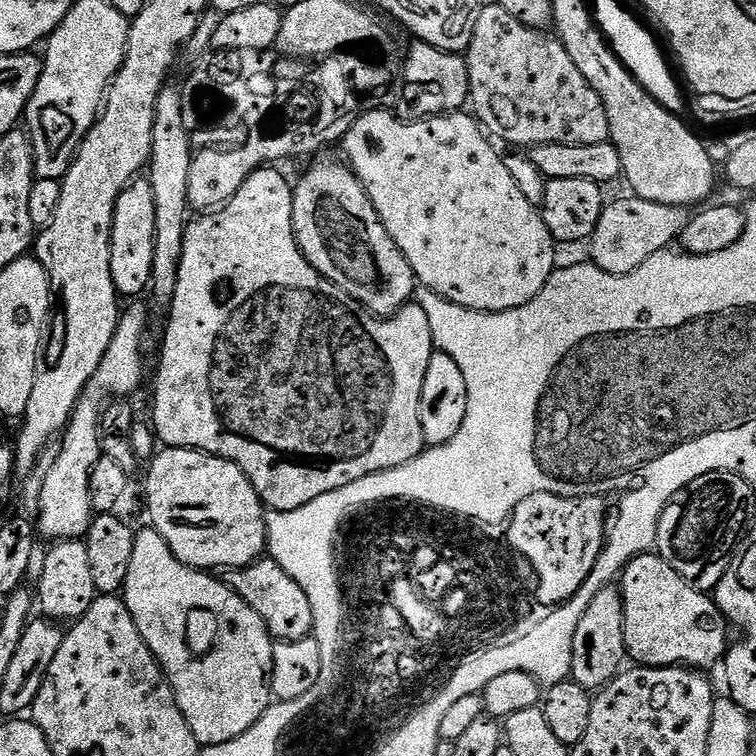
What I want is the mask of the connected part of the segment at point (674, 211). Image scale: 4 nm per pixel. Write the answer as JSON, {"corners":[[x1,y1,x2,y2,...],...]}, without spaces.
{"corners":[[628,194,625,200,605,203,598,218,598,226,590,241,591,263,597,264,606,274,630,274,654,254,671,249,686,230,690,219,689,209,678,206,662,206,658,202,642,200]]}

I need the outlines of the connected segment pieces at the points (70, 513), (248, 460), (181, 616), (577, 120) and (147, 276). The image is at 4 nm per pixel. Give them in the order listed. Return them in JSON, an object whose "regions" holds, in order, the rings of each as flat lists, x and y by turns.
{"regions":[[[140,302,132,304,120,313,120,321,114,330,114,338,98,366,94,378,85,386,78,398,76,409,68,419,68,426,59,441,60,453,55,453,52,466,44,475,44,485,40,491,38,532,41,537,49,536,49,541,79,540,87,537,94,513,90,502,90,474,101,458,100,414,106,405,117,398,131,397,131,392,140,388,144,380,144,335,148,332,148,312]],[[265,166,258,169,257,172,252,172,250,178,246,178,246,182,242,182,242,186,228,199,224,207,217,208,207,214,197,215,189,223,184,235,182,262,178,266,178,286,170,309,172,321,169,322,168,329,164,332,164,349,160,352,160,369,156,372,156,397,152,400,152,420,150,419,150,424,156,433,157,441,161,445,169,448,195,448,198,452,205,452,207,456,217,456,223,460,234,462,240,467,242,474,246,474,246,478,250,478,250,482,257,494,260,495,260,501,264,503,265,509,273,512,289,512,306,506,306,502,314,502,314,498,322,498,322,494,326,494,330,490,350,486,350,482,358,482,358,478,366,478,370,474,382,470,394,470,398,466,410,462,424,451,426,445,422,438,422,418,418,418,418,402,422,402,422,378,426,378,426,366,432,357,434,345,430,334,430,320,426,318,426,310,422,310,420,304,409,302,392,316,383,318,374,316,367,312,358,301,350,299,338,285,327,280,318,270,314,270,314,266,310,266,310,262,304,257,302,250,296,244,296,235,292,232,293,185,290,180,288,184,287,178,278,169,279,167,276,166]],[[145,526,136,532,130,574,126,574,122,593,124,604,134,618,134,626,138,626,138,634,142,634,146,646,164,671,178,702,178,710,182,710,182,718,186,718,186,726,190,726,194,738,202,746,230,742,246,734,246,730,262,718,273,699,270,681,274,641,266,630,266,622,262,622,262,618,258,618,223,579,216,577,215,580,212,576,215,575,211,571,183,564,172,553,162,534]],[[492,2,478,14,464,61,468,71,471,111,497,141,505,140,508,144,517,144,520,147,517,149,531,150,543,144,594,146,609,139,608,119,602,98,598,98,598,94,594,94,594,86,582,78,582,73,578,66,574,66,570,54,566,54,562,42,547,31,518,22,518,18,502,10,502,6]],[[137,178,118,194,112,219,110,274,121,297,140,298,149,291,154,266,154,194,147,179]]]}

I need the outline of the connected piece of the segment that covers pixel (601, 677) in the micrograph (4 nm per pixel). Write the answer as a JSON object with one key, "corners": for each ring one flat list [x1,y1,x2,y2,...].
{"corners":[[609,586,598,590,590,606,586,606,586,614,578,618,578,630,574,630,572,639,572,657,570,679,578,686,589,690,605,688,615,676,619,676,625,663,624,651,624,603,619,587]]}

